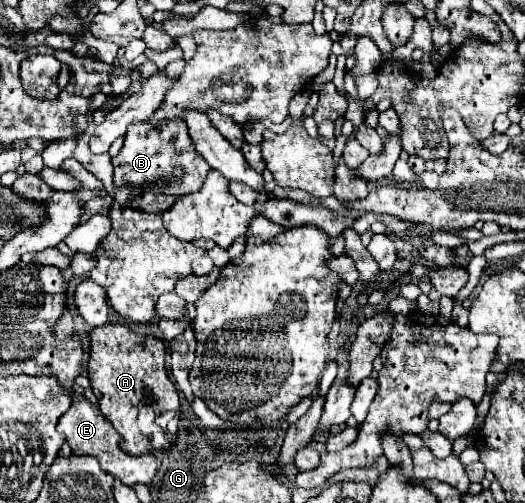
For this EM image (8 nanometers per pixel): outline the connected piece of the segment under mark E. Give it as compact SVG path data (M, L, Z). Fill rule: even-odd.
M74 396L72 406L66 414L60 416L58 420L58 430L64 432L66 442L72 448L72 454L76 456L94 456L98 458L100 466L104 472L112 474L114 478L120 478L126 486L134 486L138 482L142 484L150 484L152 478L156 476L156 456L154 454L142 454L142 456L132 456L126 454L118 448L118 432L114 430L114 426L102 416L102 412L98 408L94 408L86 398L82 396Z

